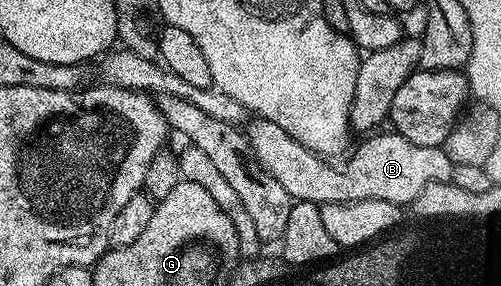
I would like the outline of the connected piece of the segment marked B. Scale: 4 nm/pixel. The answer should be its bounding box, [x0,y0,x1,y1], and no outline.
[247,118,453,206]

